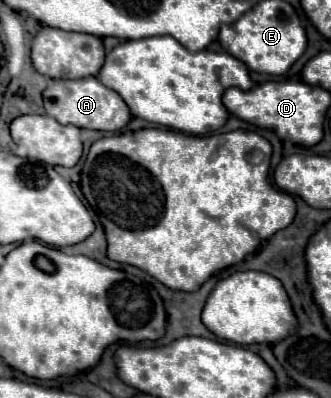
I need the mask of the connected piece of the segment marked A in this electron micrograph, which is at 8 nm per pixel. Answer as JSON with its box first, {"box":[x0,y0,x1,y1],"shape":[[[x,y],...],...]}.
{"box":[43,77,131,131],"shape":[[[97,77],[57,79],[43,91],[43,99],[45,99],[45,113],[57,119],[61,125],[75,125],[99,131],[119,131],[131,119],[129,107],[123,103],[123,99],[115,91],[107,89],[101,81],[97,81]]]}

